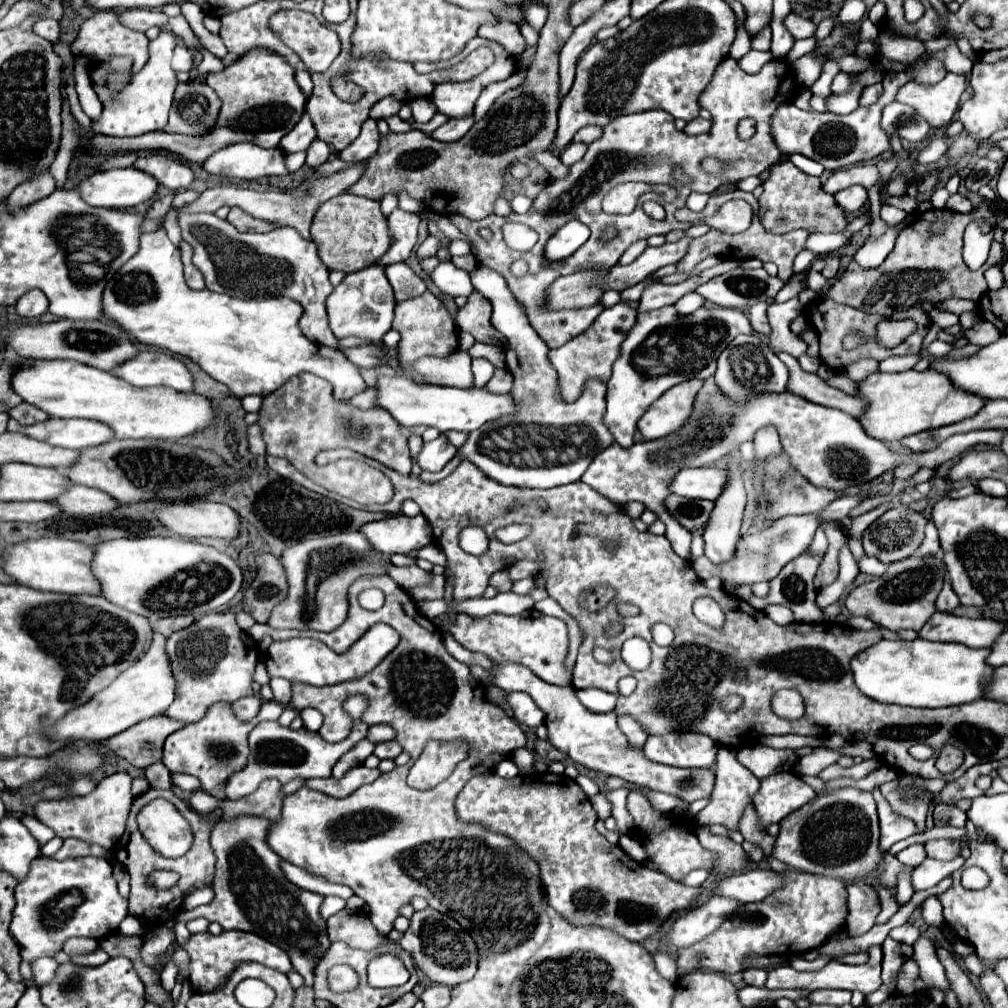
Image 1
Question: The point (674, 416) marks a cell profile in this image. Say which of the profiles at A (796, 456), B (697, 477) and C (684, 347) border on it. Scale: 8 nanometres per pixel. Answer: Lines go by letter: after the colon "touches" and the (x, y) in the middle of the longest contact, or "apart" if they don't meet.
A: touches (685, 422)
B: apart
C: touches (663, 393)

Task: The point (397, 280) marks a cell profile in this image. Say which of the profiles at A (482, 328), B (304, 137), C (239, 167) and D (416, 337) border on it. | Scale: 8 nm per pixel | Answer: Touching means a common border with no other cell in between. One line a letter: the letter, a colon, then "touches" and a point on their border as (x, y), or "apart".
A: apart
B: apart
C: apart
D: touches (413, 298)

